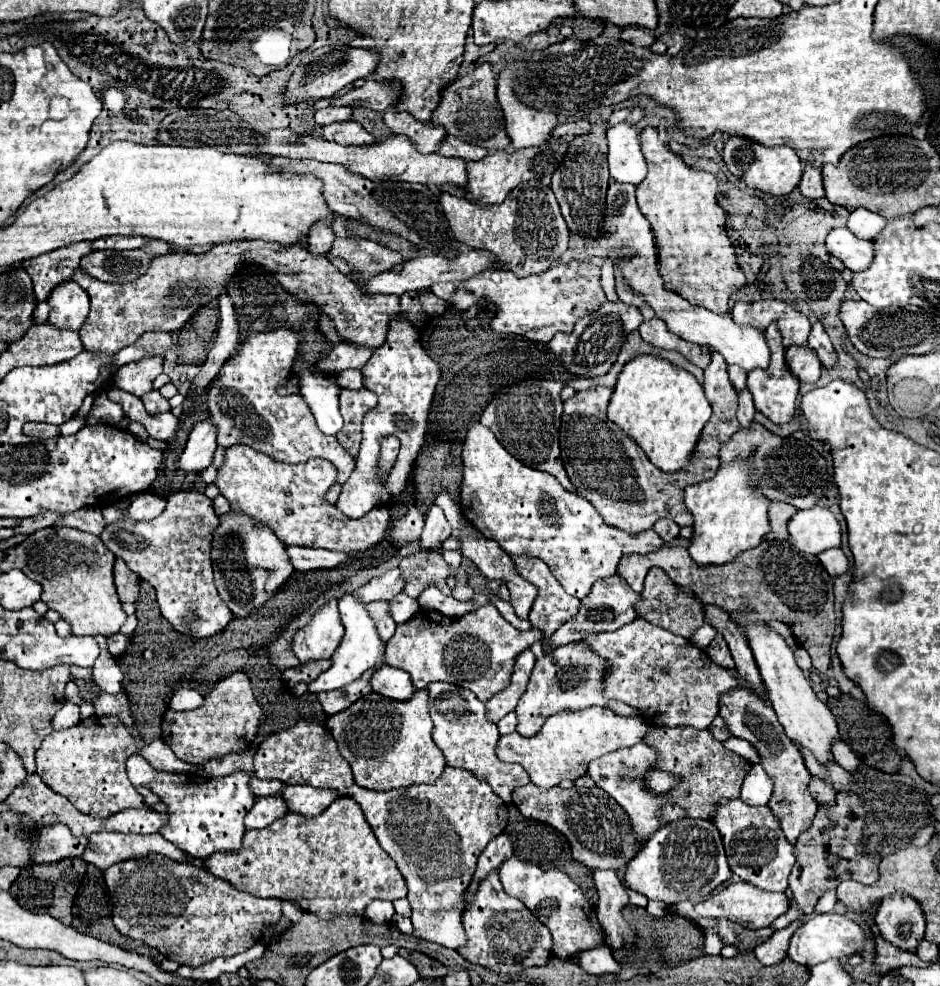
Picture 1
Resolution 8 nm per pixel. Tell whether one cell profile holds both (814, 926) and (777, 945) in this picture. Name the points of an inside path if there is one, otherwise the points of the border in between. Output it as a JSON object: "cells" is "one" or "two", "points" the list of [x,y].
{"cells":"two","points":[[787,957],[787,949],[789,946],[790,938],[792,937],[792,934],[794,934],[794,932],[801,926],[801,923]]}

